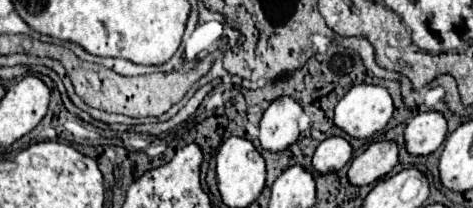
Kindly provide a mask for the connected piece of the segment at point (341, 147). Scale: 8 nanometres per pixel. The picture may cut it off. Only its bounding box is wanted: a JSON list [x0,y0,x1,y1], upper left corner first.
[311,137,353,175]

